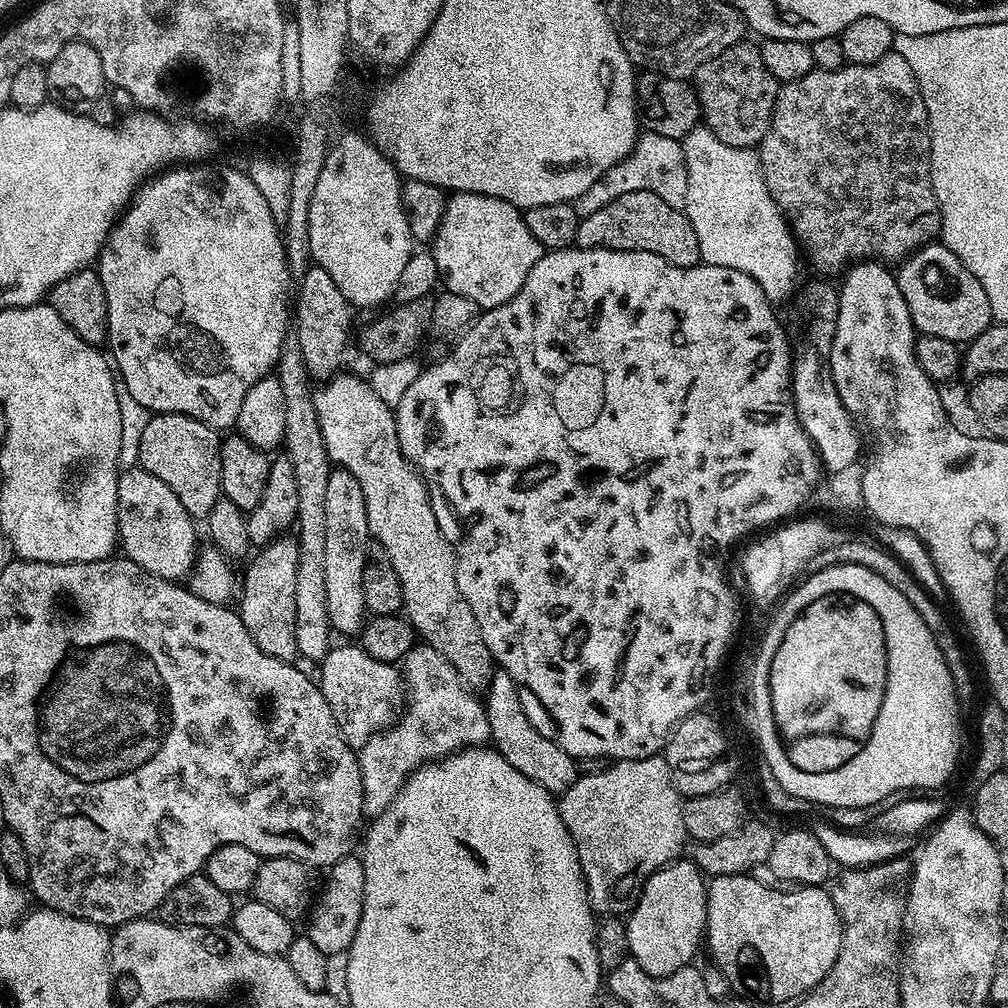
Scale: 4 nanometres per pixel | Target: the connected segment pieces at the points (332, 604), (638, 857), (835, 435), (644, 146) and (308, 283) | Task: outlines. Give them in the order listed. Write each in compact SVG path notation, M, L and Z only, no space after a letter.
M331 469L326 491L326 610L331 627L337 633L359 633L366 623L362 570L368 561L369 543L366 498L362 498L362 486L358 486L348 471Z
M657 754L647 756L641 760L617 760L613 763L610 770L606 770L602 774L590 774L589 776L581 775L574 782L574 786L570 786L558 800L560 809L560 817L566 826L566 830L571 834L572 840L576 844L576 849L580 855L584 866L584 881L588 883L588 899L592 901L593 909L600 914L627 914L632 911L632 907L638 902L638 898L642 894L642 890L646 886L646 882L657 870L663 868L664 865L673 863L681 859L684 843L689 843L690 837L686 830L686 822L684 821L684 806L680 791L672 782L672 771L668 769L668 761L663 755Z
M816 278L800 292L800 312L804 315L804 341L800 349L795 349L792 362L792 391L796 401L796 413L804 423L804 429L816 453L820 455L821 465L829 473L845 469L857 463L860 456L860 436L856 433L854 417L848 407L838 398L834 388L834 378L828 365L828 351L832 345L836 323L838 322L838 302L840 293L827 284L827 279Z
M644 130L637 135L636 144L630 150L630 154L614 166L610 166L610 170L606 170L606 174L602 174L598 182L594 182L590 190L586 190L586 194L579 196L574 202L574 207L576 213L583 218L602 210L606 202L622 198L622 194L634 194L634 190L650 190L658 194L662 202L670 202L670 206L683 209L686 202L687 177L683 143L674 138L666 138L666 134L654 134Z
M311 265L299 281L298 302L294 304L294 328L299 336L304 364L311 379L320 382L339 373L350 338L352 305L326 270Z

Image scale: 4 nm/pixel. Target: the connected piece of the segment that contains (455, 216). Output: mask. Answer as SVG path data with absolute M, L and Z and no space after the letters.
M454 192L447 197L430 253L436 259L443 287L470 298L477 309L487 310L502 306L518 294L530 270L539 262L542 249L538 238L526 230L521 209L493 196Z

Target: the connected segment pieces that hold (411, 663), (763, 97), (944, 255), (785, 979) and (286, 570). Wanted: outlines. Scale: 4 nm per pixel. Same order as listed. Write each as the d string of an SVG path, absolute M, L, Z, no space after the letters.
M420 642L405 654L402 684L406 689L406 707L402 715L383 732L372 736L358 752L364 810L368 814L384 812L400 793L400 787L421 764L439 760L460 749L487 745L490 740L487 707L472 697L475 695L468 685L437 648Z
M741 42L722 50L722 54L702 62L694 74L703 123L718 139L726 142L726 146L735 148L756 148L764 140L778 91L778 82L770 70L766 70L759 47L748 43Z
M942 242L925 244L919 252L913 252L907 260L899 265L900 272L895 273L898 286L902 290L902 298L906 298L906 306L910 310L912 324L917 333L933 336L934 338L946 338L957 346L967 345L978 334L982 334L994 323L990 310L990 298L986 298L986 290L982 290L982 282L966 270L966 266L958 259Z
M752 874L738 876L713 876L708 884L708 922L706 948L716 959L715 967L725 972L734 986L745 988L757 1001L769 1000L772 1004L787 1005L799 1000L834 966L840 953L844 926L840 923L840 911L834 906L831 891L820 886L807 886L796 894L768 889L755 880Z
M277 538L270 544L263 545L260 552L248 564L244 576L242 572L242 587L238 592L238 611L250 638L270 658L278 658L285 662L297 659L298 653L295 642L295 572L298 562L297 541L290 538Z

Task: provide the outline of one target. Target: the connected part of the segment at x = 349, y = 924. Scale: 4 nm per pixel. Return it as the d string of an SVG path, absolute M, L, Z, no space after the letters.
M357 855L345 856L329 869L328 880L311 909L310 924L306 935L311 938L327 956L336 956L347 951L357 932L364 905L365 870L363 861Z

